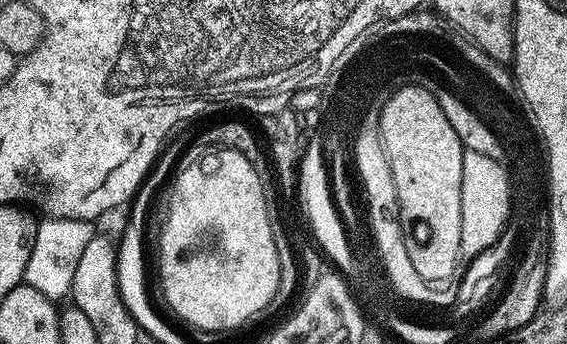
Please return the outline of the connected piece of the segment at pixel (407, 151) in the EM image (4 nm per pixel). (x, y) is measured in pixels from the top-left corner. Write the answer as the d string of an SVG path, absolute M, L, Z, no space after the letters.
M404 86L395 87L387 98L379 117L380 137L397 189L399 224L413 269L428 283L439 285L460 270L462 141L429 89Z

